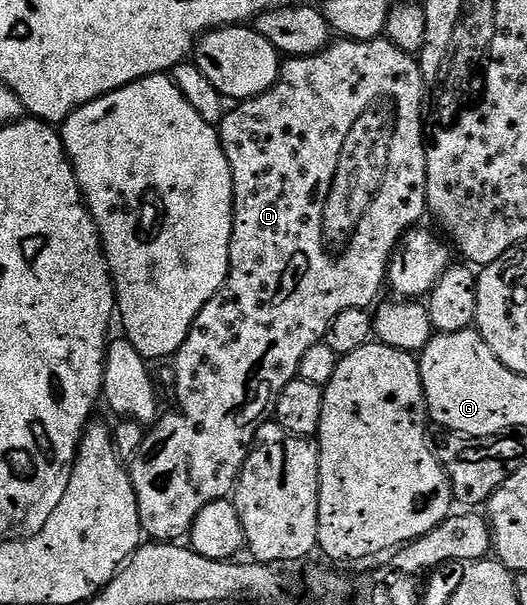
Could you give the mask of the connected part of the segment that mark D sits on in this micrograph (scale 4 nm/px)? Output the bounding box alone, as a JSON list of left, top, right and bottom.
[128,39,428,543]

